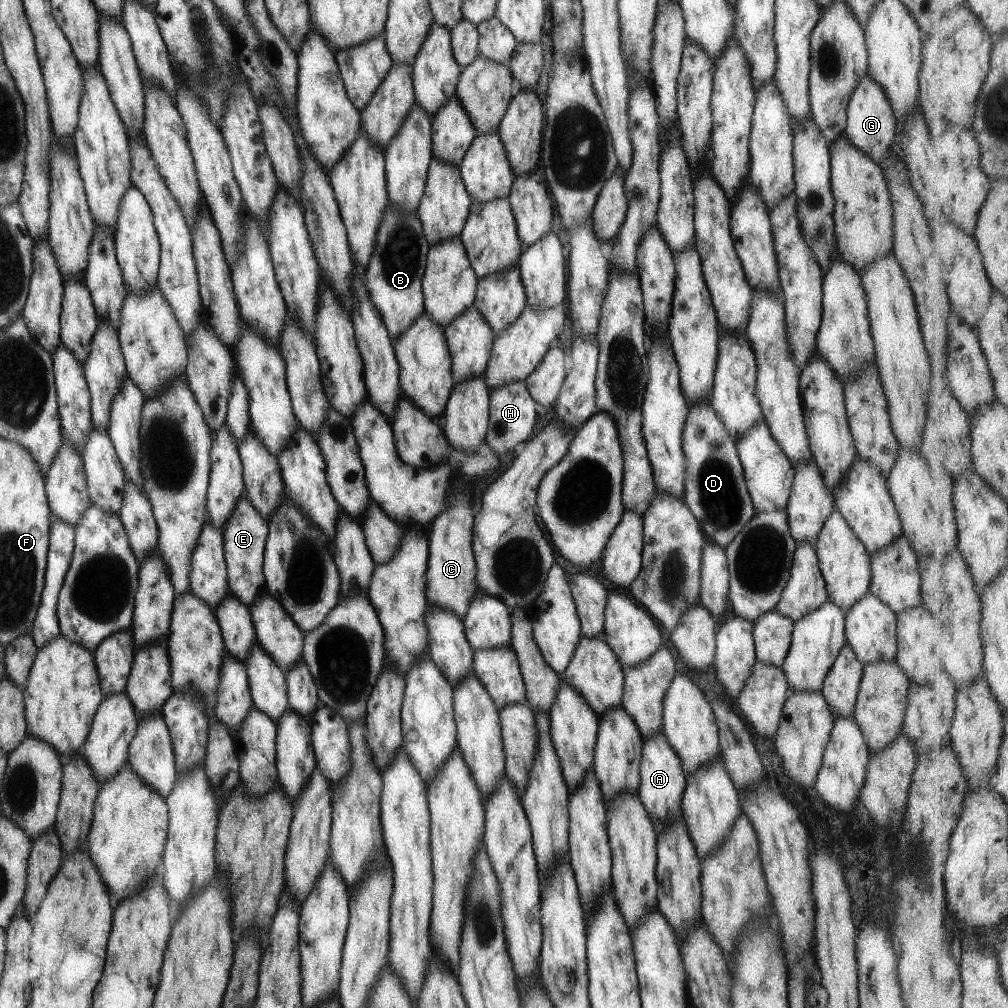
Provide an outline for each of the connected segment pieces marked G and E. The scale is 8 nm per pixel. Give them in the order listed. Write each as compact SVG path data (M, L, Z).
M867 73L859 78L847 103L846 125L843 134L851 146L855 146L867 158L871 158L875 164L881 166L881 162L888 155L889 146L894 140L895 116L893 116L893 108L891 108L887 96L883 94L883 88Z
M241 493L241 498L235 502L235 508L233 508L231 516L227 518L227 524L225 524L222 532L222 540L228 592L235 596L239 602L243 602L247 608L253 602L253 598L265 586L262 558L267 531L265 520L257 514L255 508L251 508L249 500L245 498L244 493Z

